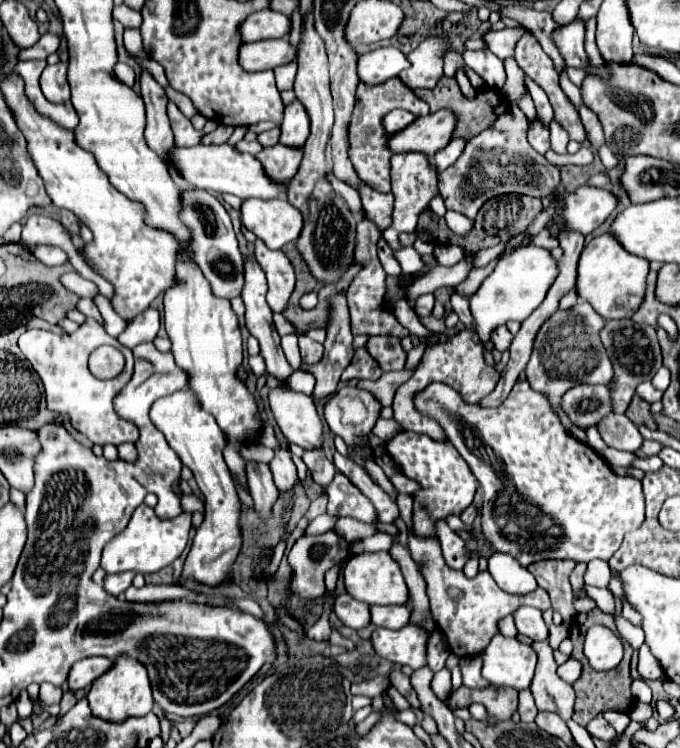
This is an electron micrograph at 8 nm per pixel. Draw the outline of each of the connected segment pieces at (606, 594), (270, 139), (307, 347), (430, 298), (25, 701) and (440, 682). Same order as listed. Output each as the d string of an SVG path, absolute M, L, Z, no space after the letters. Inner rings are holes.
M585 585L585 589L586 593L595 600L597 607L609 615L615 615L615 597L607 588Z
M275 126L275 128L267 130L267 132L261 132L261 134L257 136L257 140L259 140L263 146L273 146L273 144L277 144L277 142L279 142L279 128Z
M305 335L298 337L298 345L302 361L307 364L314 364L323 356L323 345L318 342L312 342L311 338Z
M426 294L418 297L415 304L415 312L417 316L421 316L421 318L427 318L427 316L431 316L434 303L435 298L433 294Z
M27 690L21 692L19 698L15 701L15 704L19 719L26 719L31 715L31 702L29 702L29 694Z
M443 668L441 672L437 672L437 674L433 676L431 688L433 688L433 692L437 694L437 698L447 704L447 698L449 698L449 694L451 694L451 692L449 692L449 690L451 690L451 674L449 674L447 668Z

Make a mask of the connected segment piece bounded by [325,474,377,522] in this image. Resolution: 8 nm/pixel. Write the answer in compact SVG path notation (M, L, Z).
M335 474L333 482L325 488L325 492L329 496L329 514L351 516L363 522L373 522L377 518L371 502L343 474Z

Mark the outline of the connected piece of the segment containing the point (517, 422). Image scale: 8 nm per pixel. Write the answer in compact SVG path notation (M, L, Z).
M433 382L429 384L427 388L423 388L421 392L417 392L413 396L413 404L417 408L417 412L421 410L421 414L433 418L435 422L439 422L439 426L443 428L443 432L447 434L447 438L453 442L453 446L461 452L461 456L465 458L465 462L469 464L469 468L473 470L475 478L479 480L481 484L481 490L483 490L483 516L481 516L481 528L483 528L483 536L491 542L491 546L497 550L497 552L503 552L503 554L509 554L513 556L523 568L527 568L529 564L535 564L535 562L541 562L541 560L575 560L575 562L591 562L595 558L601 558L601 560L609 560L613 556L613 552L621 546L623 542L623 536L631 530L637 530L641 526L641 522L645 520L645 496L643 496L643 486L641 486L641 480L635 478L635 476L615 476L609 468L609 464L605 464L605 460L587 444L575 440L575 438L569 438L569 434L565 434L565 428L561 426L559 418L553 414L553 410L549 410L549 402L543 394L537 394L535 390L531 390L527 386L527 382L517 382L509 394L509 398L497 406L497 408L485 408L481 404L469 404L461 398L461 394L457 394L457 390L453 390L451 386L447 384L441 384L441 382Z

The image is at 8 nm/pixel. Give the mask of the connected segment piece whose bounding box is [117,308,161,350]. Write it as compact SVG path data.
M147 308L145 312L141 312L137 318L133 318L127 324L127 328L123 330L123 334L117 336L117 340L123 346L127 346L127 348L133 350L137 344L153 340L157 336L157 332L159 332L159 326L161 326L159 312L153 310L153 308Z

